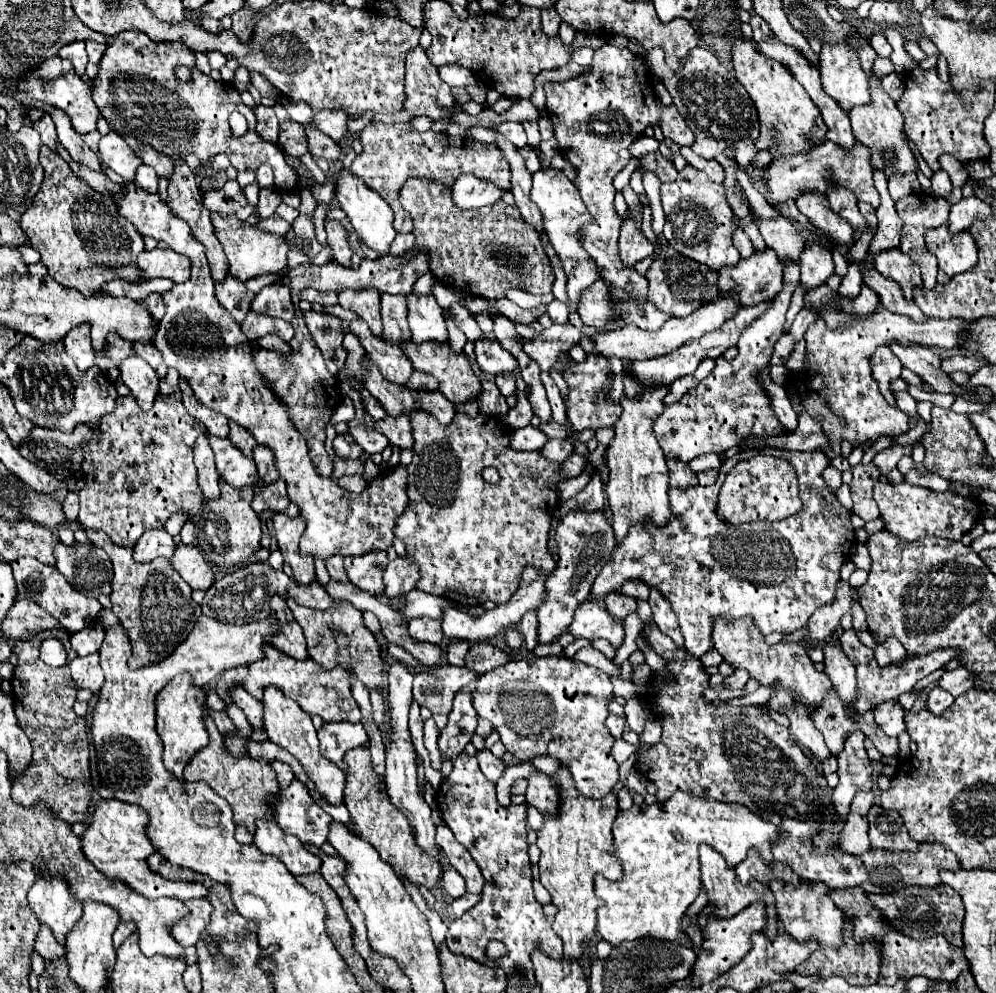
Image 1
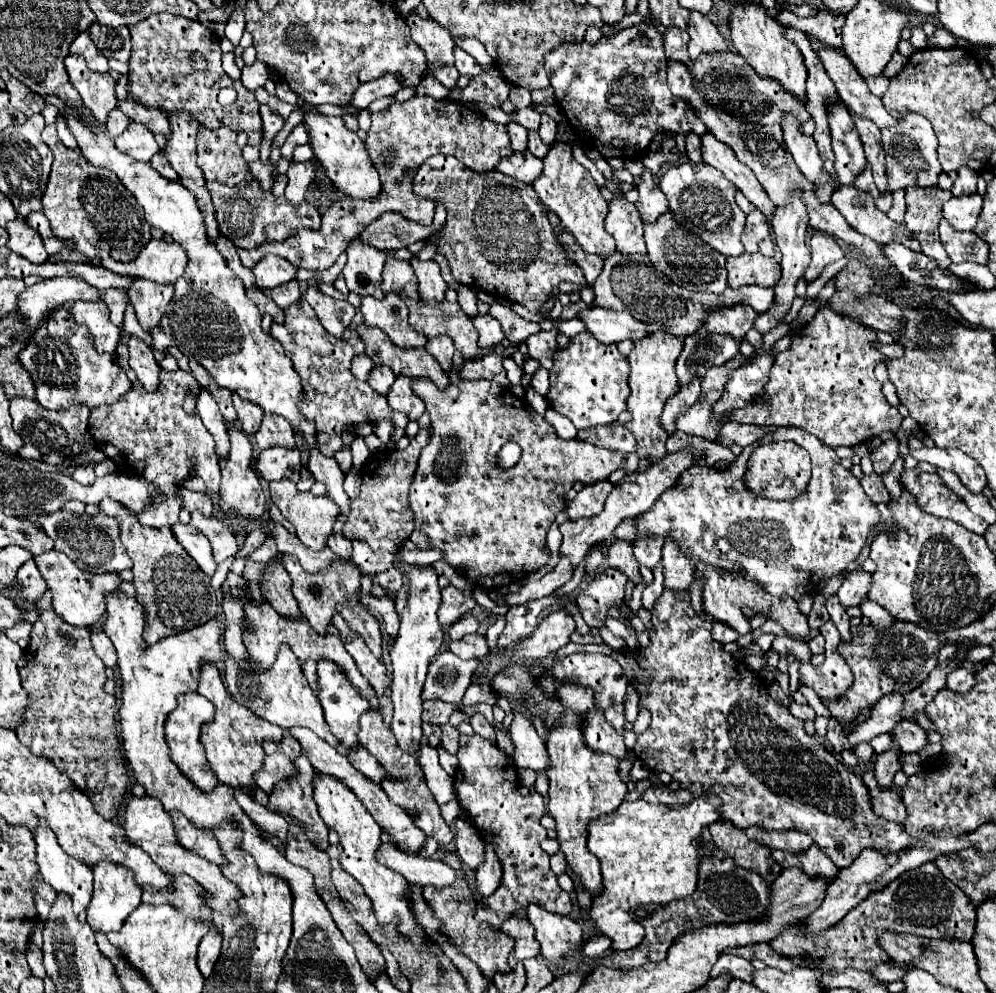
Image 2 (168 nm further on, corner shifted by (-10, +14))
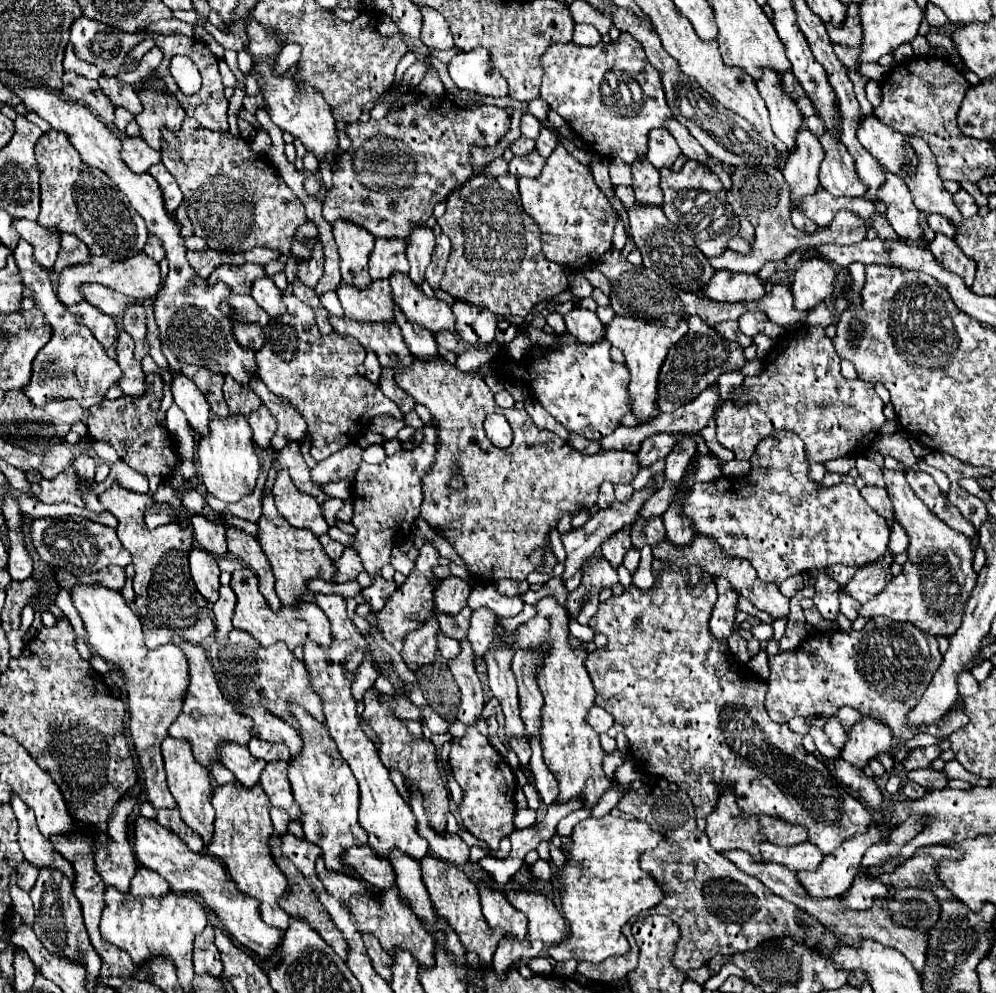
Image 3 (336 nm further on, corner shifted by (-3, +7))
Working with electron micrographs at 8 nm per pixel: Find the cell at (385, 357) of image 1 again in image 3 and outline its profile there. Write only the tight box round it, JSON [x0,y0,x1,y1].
[336,279,392,321]

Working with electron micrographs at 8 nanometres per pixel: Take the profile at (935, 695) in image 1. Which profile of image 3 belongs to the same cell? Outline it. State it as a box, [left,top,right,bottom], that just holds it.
[958,673,978,697]

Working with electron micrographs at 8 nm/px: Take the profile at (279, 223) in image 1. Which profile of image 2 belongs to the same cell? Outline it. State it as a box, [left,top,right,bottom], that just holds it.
[285,162,315,204]

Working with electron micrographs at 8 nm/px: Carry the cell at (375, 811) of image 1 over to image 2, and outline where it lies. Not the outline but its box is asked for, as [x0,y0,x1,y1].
[359,710,453,844]

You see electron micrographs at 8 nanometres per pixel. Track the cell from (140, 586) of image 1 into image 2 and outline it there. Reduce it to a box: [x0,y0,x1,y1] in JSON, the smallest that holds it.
[99,498,219,644]

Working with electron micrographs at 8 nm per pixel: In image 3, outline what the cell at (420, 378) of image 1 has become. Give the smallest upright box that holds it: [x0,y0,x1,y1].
[436,331,460,351]

